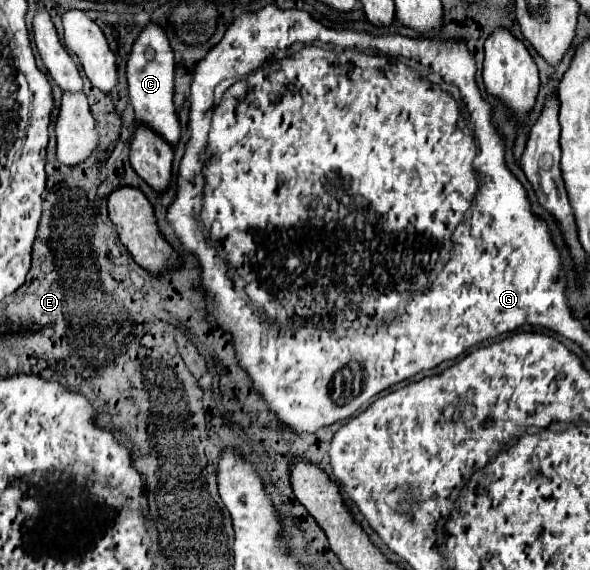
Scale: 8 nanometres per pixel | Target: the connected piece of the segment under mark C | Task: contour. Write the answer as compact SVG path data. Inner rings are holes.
M148 24L140 32L128 58L126 76L128 76L128 96L136 112L136 122L148 126L152 132L162 136L172 148L176 148L180 142L182 128L174 106L174 52L168 44L166 32L160 26Z

